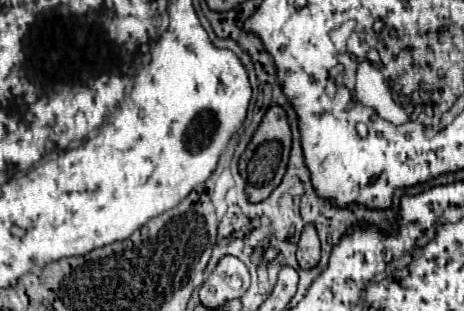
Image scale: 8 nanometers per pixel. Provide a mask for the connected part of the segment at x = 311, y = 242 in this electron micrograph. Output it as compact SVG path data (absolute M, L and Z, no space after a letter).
M308 225L302 233L302 239L298 243L298 265L302 269L312 269L320 261L320 239L316 235L316 229Z

